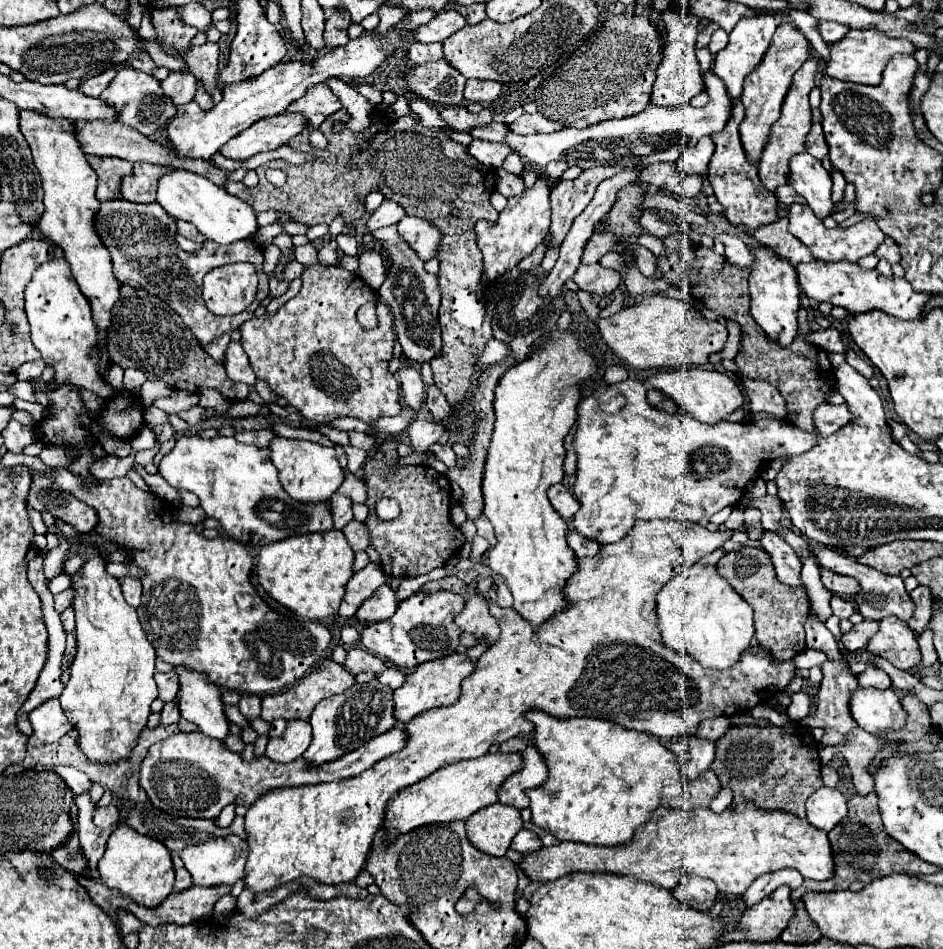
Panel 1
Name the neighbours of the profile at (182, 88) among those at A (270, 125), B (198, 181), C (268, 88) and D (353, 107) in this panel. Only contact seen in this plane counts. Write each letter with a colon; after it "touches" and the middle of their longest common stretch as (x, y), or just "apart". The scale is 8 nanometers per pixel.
A: apart
B: apart
C: touches (185, 103)
D: apart

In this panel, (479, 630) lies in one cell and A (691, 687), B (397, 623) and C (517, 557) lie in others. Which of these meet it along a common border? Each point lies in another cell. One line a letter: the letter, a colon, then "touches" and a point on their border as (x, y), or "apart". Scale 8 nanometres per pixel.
A: touches (495, 618)
B: touches (457, 615)
C: apart

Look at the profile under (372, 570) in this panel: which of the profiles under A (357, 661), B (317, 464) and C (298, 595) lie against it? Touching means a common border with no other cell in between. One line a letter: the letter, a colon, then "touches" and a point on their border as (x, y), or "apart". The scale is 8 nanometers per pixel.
A: apart
B: apart
C: touches (344, 594)

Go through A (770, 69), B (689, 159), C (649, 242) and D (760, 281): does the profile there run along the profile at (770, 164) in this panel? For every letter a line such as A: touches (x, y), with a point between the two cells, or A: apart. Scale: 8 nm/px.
A: touches (777, 119)
B: apart
C: apart
D: apart

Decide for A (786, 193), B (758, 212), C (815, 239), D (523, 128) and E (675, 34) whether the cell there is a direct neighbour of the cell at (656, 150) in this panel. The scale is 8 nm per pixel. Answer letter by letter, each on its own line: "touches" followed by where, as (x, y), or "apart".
A: apart
B: touches (727, 121)
C: apart
D: touches (534, 133)
E: touches (669, 107)

